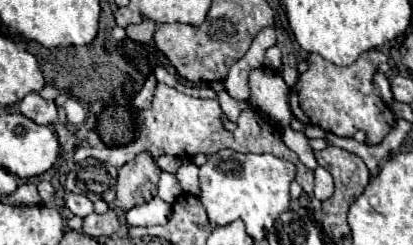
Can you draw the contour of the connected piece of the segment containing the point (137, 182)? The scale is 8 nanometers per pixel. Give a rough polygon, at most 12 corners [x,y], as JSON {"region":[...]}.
{"region":[[149,153],[119,169],[115,205],[154,197],[161,169]]}

